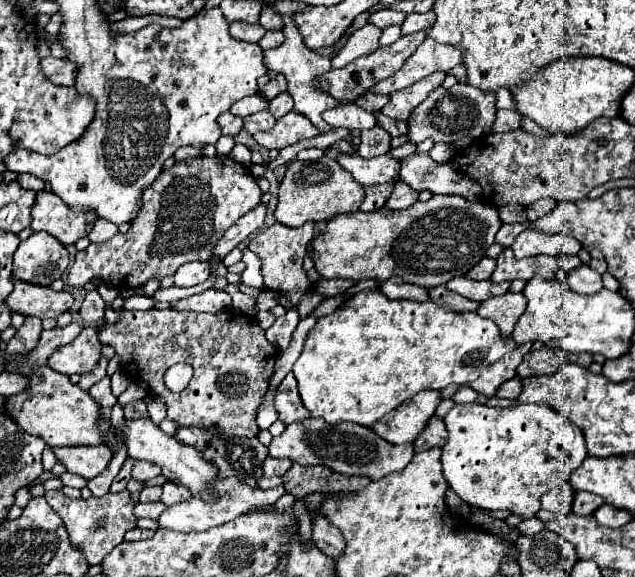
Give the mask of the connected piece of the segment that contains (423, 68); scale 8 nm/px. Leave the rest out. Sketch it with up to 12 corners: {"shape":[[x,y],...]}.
{"shape":[[427,37],[372,92],[392,94],[462,64],[462,48]]}

